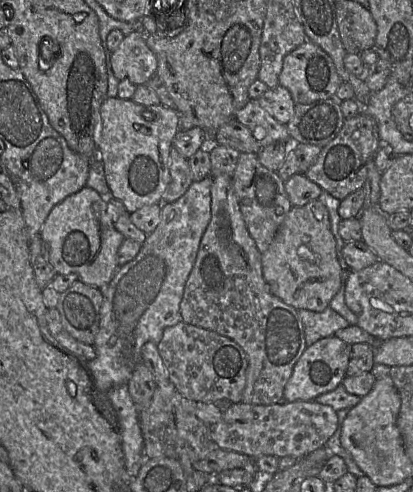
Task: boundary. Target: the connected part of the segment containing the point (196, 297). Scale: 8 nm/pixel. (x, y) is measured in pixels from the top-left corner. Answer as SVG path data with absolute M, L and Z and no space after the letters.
M211 176L211 219L201 238L193 268L184 287L180 303L182 321L214 331L236 342L248 359L246 385L242 402L270 405L284 401L284 389L293 368L308 347L298 310L270 291L262 272L262 253L258 250L244 222L231 176Z

